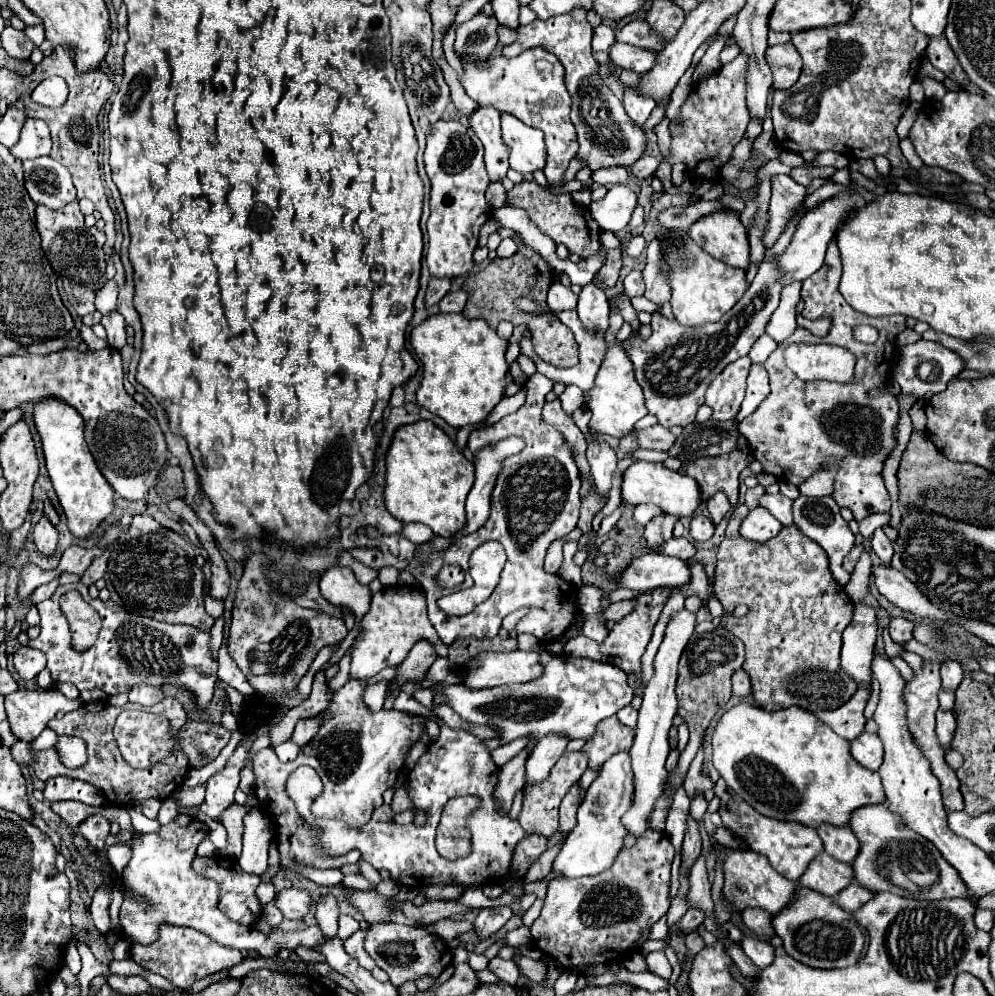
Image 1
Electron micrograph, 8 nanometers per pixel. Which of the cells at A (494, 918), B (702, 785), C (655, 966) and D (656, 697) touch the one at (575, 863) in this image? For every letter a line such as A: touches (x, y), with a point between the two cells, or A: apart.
A: apart
B: apart
C: apart
D: touches (632, 793)

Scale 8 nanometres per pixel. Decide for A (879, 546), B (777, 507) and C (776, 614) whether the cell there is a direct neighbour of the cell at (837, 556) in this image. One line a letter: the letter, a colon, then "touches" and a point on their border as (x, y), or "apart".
A: apart
B: touches (792, 513)
C: touches (825, 553)

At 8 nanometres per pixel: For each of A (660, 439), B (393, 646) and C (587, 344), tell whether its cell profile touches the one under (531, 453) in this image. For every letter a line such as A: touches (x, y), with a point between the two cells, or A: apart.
A: apart
B: touches (430, 619)
C: touches (546, 376)

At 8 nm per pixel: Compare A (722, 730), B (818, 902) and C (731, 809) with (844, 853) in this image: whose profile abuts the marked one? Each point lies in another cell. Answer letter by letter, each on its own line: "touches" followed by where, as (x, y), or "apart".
A: touches (832, 824)
B: apart
C: touches (820, 838)

